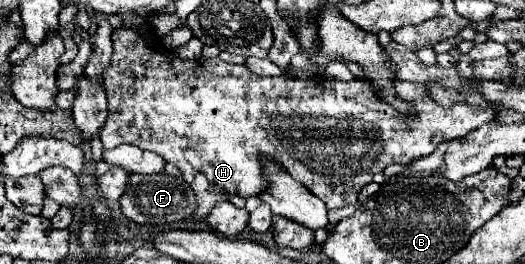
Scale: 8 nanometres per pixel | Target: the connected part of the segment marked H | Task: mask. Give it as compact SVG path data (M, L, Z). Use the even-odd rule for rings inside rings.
M122 26L112 32L114 54L104 76L108 120L100 132L100 140L108 150L120 144L132 144L160 154L168 164L174 164L198 196L198 208L194 212L196 220L204 220L214 204L230 200L236 194L244 198L256 196L256 192L264 188L260 170L264 156L280 160L292 178L312 190L326 208L342 208L356 202L360 190L386 166L430 156L442 140L466 136L466 132L480 124L490 124L496 118L492 104L472 106L456 102L450 108L444 108L428 94L424 84L394 80L398 92L408 92L408 104L420 108L420 112L404 116L388 102L378 100L374 86L362 78L350 82L338 82L332 78L292 78L290 74L260 78L246 66L226 64L222 60L220 64L202 58L182 60L160 40L162 38L148 38L142 34L140 26Z

